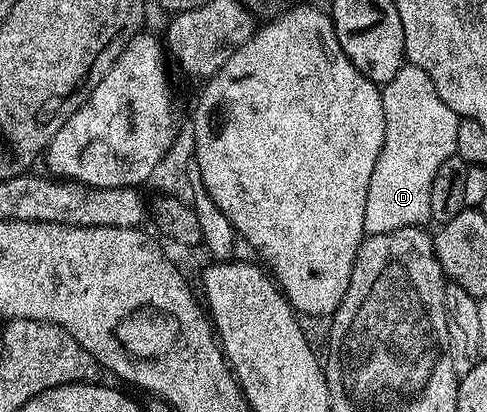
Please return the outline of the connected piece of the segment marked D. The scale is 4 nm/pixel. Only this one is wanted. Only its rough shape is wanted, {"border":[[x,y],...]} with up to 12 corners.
{"border":[[408,63],[381,86],[366,229],[431,220],[456,110]]}

